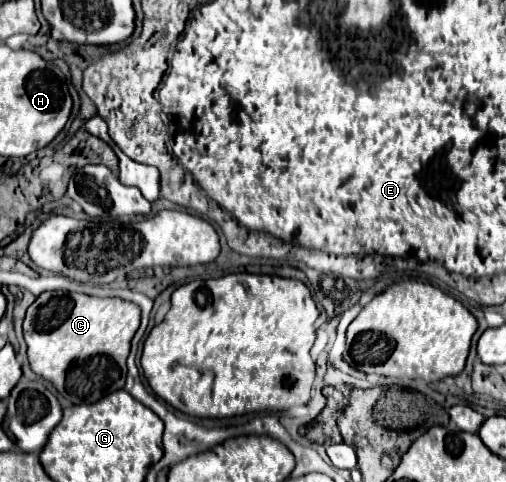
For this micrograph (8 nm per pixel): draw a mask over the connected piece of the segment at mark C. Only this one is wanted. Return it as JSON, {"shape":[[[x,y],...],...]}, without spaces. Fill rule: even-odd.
{"shape":[[[44,292],[28,308],[24,318],[24,338],[28,344],[28,360],[32,370],[68,398],[72,404],[92,404],[104,396],[122,390],[126,380],[126,358],[130,354],[130,342],[140,326],[140,308],[122,298],[94,298],[78,292]]]}

